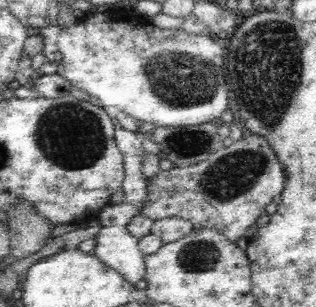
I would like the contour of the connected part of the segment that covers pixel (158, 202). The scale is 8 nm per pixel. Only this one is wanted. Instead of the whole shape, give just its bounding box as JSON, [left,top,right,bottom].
[144,130,288,242]

